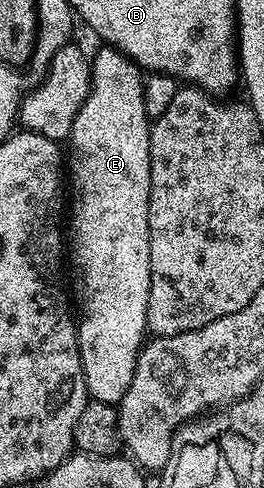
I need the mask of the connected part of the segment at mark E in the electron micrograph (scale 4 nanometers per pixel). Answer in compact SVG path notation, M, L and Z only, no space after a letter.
M102 46L99 49L90 60L90 96L84 106L80 106L68 137L68 184L74 187L74 213L68 216L68 264L74 267L74 284L78 287L76 308L82 311L82 320L80 316L76 327L87 397L117 406L121 404L124 394L128 394L128 386L132 386L138 353L142 351L148 336L148 198L152 121L146 112L143 69L112 47Z

